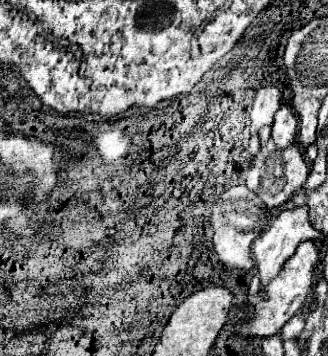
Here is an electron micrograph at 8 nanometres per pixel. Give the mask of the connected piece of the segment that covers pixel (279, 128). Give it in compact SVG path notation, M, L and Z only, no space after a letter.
M280 104L276 116L274 116L274 126L272 126L272 140L280 144L280 148L292 144L296 140L296 126L298 118L296 112L292 112L290 104Z

